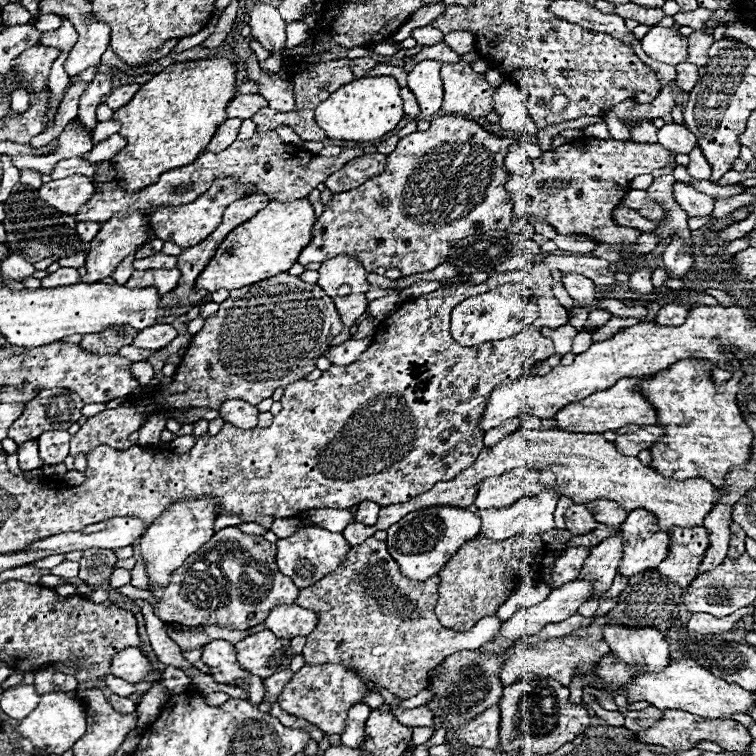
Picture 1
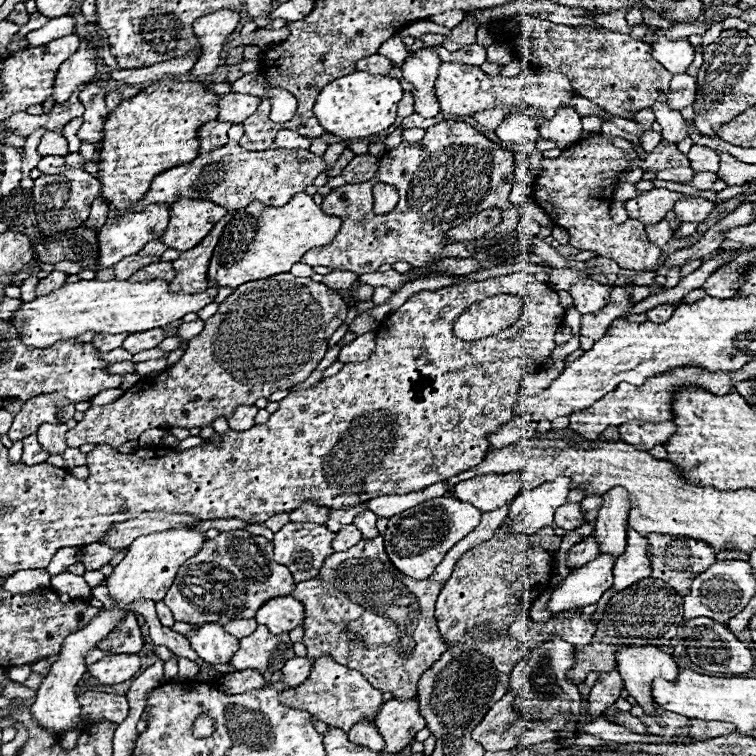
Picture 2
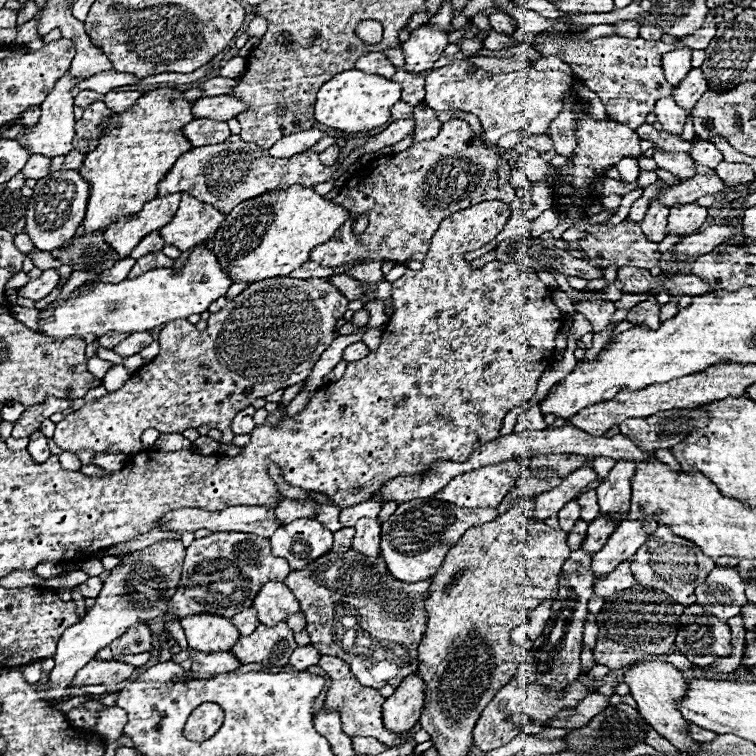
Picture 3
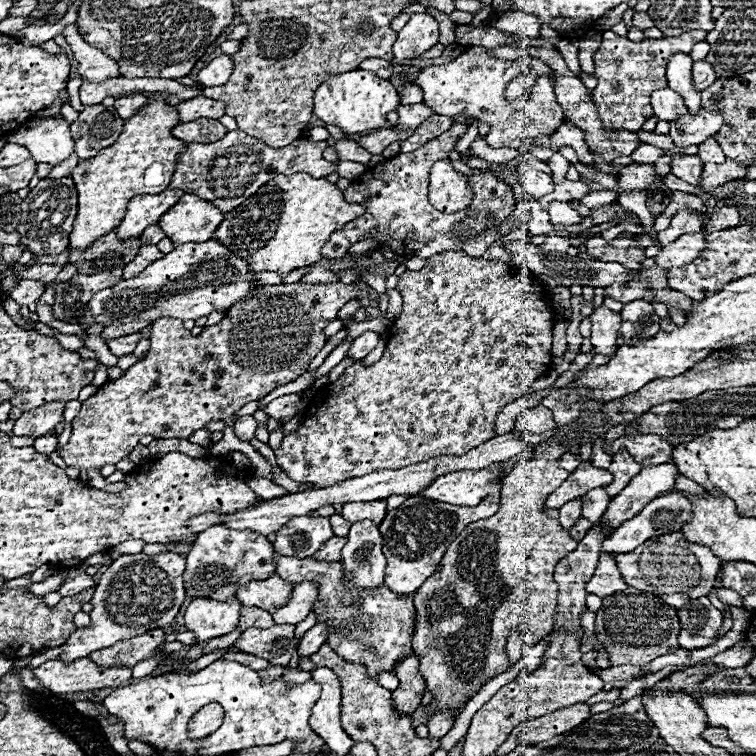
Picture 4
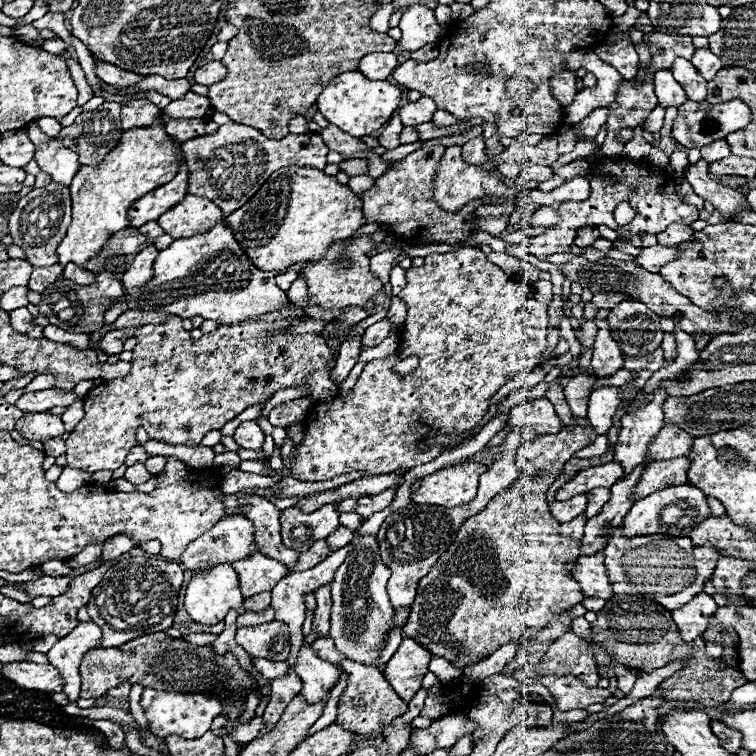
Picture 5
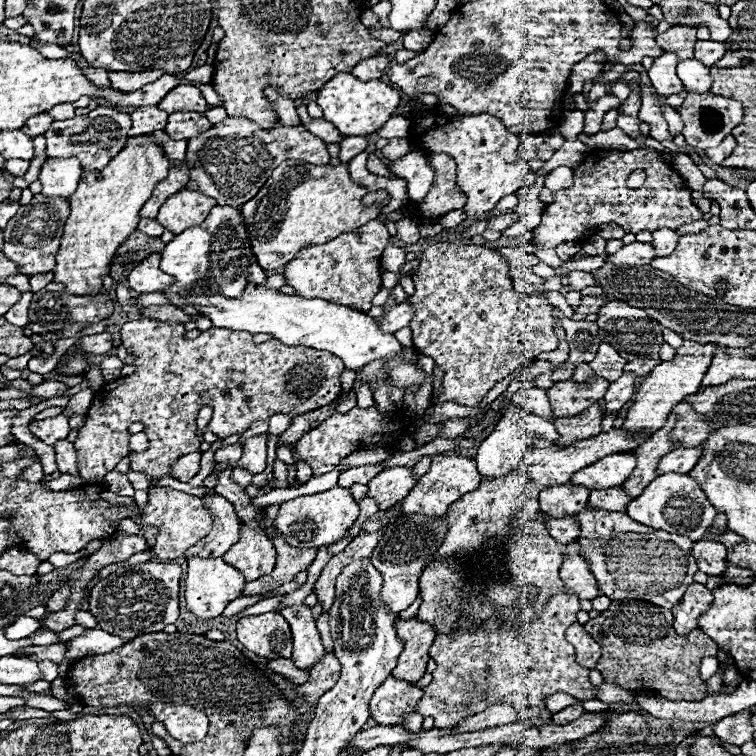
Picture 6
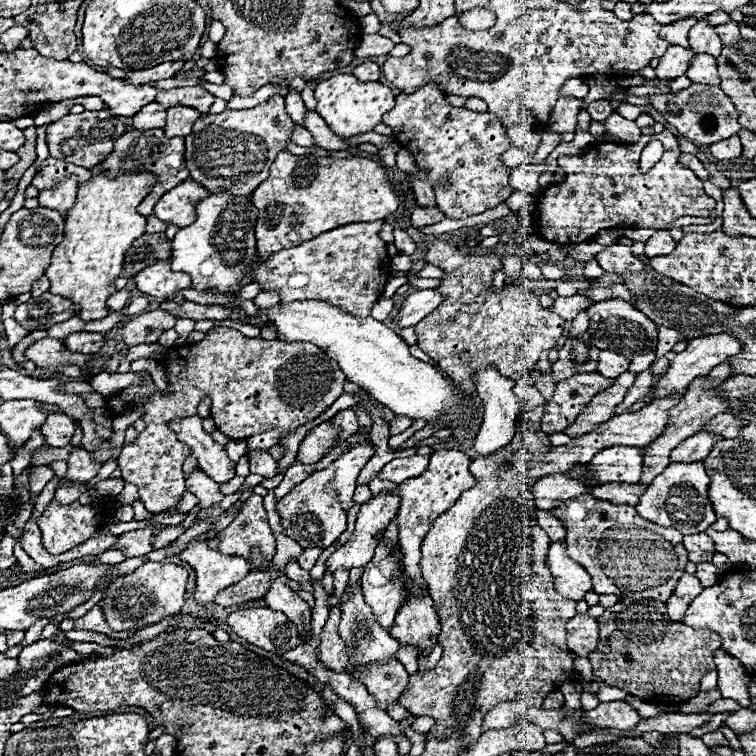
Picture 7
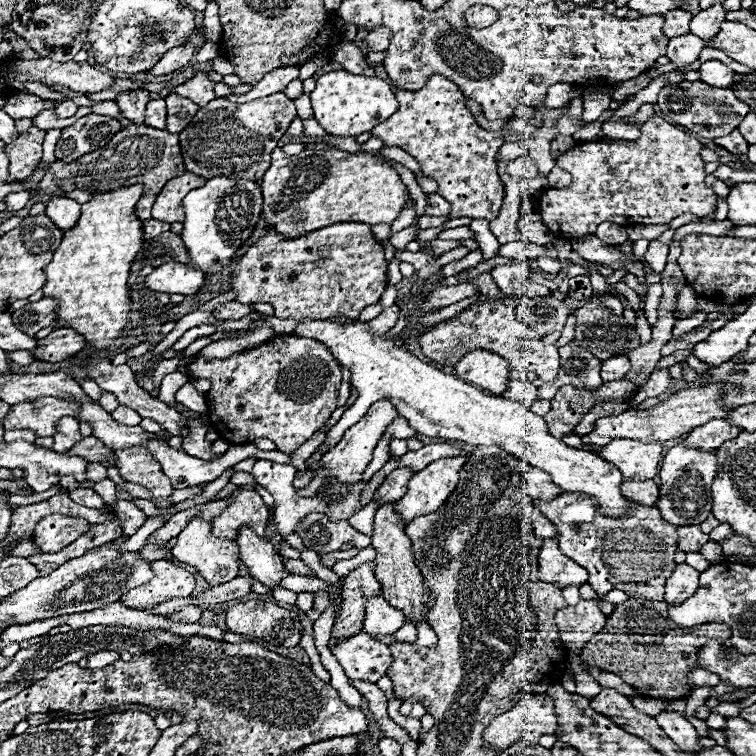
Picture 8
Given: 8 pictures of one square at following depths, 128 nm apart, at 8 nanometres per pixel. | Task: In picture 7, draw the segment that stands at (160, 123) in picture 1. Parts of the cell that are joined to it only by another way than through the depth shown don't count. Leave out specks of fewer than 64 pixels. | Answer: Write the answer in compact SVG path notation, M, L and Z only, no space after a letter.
M120 172L118 176L110 178L106 174L92 174L92 178L80 186L76 196L76 206L66 216L66 230L64 240L56 246L52 254L52 264L46 268L46 276L50 280L52 294L60 294L64 298L70 298L80 308L82 320L100 320L108 316L106 300L110 294L114 294L112 282L122 272L122 260L126 250L132 246L132 242L144 234L146 220L142 214L136 212L136 206L152 192L152 186L156 184L156 176L152 172Z

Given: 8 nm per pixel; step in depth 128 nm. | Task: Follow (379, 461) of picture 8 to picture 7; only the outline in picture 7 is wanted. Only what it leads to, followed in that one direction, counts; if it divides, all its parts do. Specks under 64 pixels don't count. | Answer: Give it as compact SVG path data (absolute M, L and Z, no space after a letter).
M394 416L394 420L390 420L390 422L388 422L390 436L396 436L407 428L410 428L410 426L412 426L412 422L414 422L414 420L412 420L412 418L408 418L408 416Z

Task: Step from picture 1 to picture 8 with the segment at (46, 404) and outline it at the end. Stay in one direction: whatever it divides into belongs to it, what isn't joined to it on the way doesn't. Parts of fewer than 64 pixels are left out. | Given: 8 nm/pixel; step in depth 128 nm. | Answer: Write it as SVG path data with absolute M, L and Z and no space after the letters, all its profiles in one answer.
M60 418L58 430L56 430L56 434L52 438L54 438L52 448L56 452L70 450L78 440L82 440L82 436L78 432L78 420L76 418Z

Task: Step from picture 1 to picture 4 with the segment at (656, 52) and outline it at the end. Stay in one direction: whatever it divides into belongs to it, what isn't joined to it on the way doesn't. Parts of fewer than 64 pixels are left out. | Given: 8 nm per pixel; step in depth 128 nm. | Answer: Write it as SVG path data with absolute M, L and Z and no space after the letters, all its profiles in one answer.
M678 52L672 58L668 58L668 66L666 66L668 86L672 86L672 90L682 94L686 98L688 112L696 114L700 110L700 92L694 90L692 86L690 70L692 70L692 58L688 54Z

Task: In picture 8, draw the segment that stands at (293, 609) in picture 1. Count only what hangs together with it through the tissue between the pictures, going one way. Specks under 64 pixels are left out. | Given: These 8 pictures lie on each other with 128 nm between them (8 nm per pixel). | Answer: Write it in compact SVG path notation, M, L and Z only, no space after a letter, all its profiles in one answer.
M240 490L234 502L218 518L212 520L212 532L216 534L216 538L236 540L240 526L252 526L252 530L256 530L260 538L268 540L268 506L254 490Z

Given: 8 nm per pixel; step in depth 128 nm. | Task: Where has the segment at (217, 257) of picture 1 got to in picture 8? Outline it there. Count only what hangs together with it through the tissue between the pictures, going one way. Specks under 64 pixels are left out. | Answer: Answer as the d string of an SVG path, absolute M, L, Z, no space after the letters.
M276 148L272 164L260 180L260 188L266 228L276 230L282 238L298 238L300 234L338 222L390 224L398 218L408 198L408 190L396 168L380 164L370 154L320 148L308 148L296 156L288 156Z

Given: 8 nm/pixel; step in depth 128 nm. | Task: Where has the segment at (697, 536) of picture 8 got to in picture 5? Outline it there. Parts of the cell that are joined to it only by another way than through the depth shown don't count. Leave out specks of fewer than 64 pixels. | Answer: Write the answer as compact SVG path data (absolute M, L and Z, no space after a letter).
M720 556L718 566L712 574L712 584L716 592L724 590L726 594L742 596L744 594L742 578L748 574L754 574L750 562L740 562L740 558L732 558L732 556Z

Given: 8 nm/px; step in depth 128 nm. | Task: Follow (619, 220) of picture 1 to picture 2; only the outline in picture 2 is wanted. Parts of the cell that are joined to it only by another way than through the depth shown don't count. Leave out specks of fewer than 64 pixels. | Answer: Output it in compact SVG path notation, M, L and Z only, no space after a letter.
M654 188L632 200L630 218L640 220L642 224L658 224L680 198L684 198L684 194L670 192L666 188Z

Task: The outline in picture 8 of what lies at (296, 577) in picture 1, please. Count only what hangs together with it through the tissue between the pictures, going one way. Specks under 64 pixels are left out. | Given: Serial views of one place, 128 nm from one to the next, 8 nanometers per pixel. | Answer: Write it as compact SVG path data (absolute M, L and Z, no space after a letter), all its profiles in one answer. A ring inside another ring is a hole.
M380 400L380 402L372 404L370 410L366 412L366 416L364 416L358 424L354 424L352 428L348 428L348 430L344 432L342 440L340 440L330 452L324 454L324 458L320 460L322 466L324 466L324 470L316 472L316 474L312 476L310 484L304 486L304 488L298 488L296 494L300 494L302 498L314 498L316 494L320 494L320 490L324 490L324 484L328 484L330 480L338 480L338 482L342 482L342 484L356 484L356 482L362 478L364 468L366 468L368 462L372 460L372 454L374 454L374 448L376 448L380 436L386 432L386 426L388 426L396 416L398 416L398 414L396 414L394 406L392 406L388 400ZM308 514L300 526L296 526L296 534L302 538L308 550L318 554L336 552L344 542L354 542L354 548L370 546L370 538L352 528L346 520L332 522L324 514Z

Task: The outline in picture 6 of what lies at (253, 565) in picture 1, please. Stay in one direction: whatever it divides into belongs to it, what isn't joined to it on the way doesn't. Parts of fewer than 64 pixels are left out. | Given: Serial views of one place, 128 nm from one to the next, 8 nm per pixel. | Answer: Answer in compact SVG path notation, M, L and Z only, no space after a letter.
M218 494L204 498L204 502L214 516L212 532L208 536L204 536L200 542L196 542L194 546L190 546L182 554L184 558L190 558L192 554L200 554L202 558L220 558L230 550L230 546L234 546L240 540L238 534L240 534L242 522L236 516L234 506Z

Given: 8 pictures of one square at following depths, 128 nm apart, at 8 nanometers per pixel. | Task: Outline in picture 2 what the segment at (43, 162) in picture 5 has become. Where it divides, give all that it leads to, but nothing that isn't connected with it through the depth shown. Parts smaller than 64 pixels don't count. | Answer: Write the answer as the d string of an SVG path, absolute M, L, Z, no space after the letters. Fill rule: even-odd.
M82 38L76 54L62 62L56 82L54 82L54 98L56 104L66 102L78 84L90 82L96 76L96 62L98 62L98 46L90 38ZM46 132L38 144L38 154L52 154L52 156L66 156L68 154L68 142L60 132Z

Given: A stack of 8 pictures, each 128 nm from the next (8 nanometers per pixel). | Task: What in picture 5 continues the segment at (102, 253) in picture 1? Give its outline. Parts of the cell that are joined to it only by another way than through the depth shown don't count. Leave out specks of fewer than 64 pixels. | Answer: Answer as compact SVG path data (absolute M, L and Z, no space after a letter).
M180 162L178 174L172 182L160 186L152 194L146 194L146 204L132 204L128 208L130 226L140 228L140 224L160 218L160 214L164 214L166 210L176 206L176 202L184 200L184 196L186 196L186 178L188 178L188 168L186 168L184 162Z

